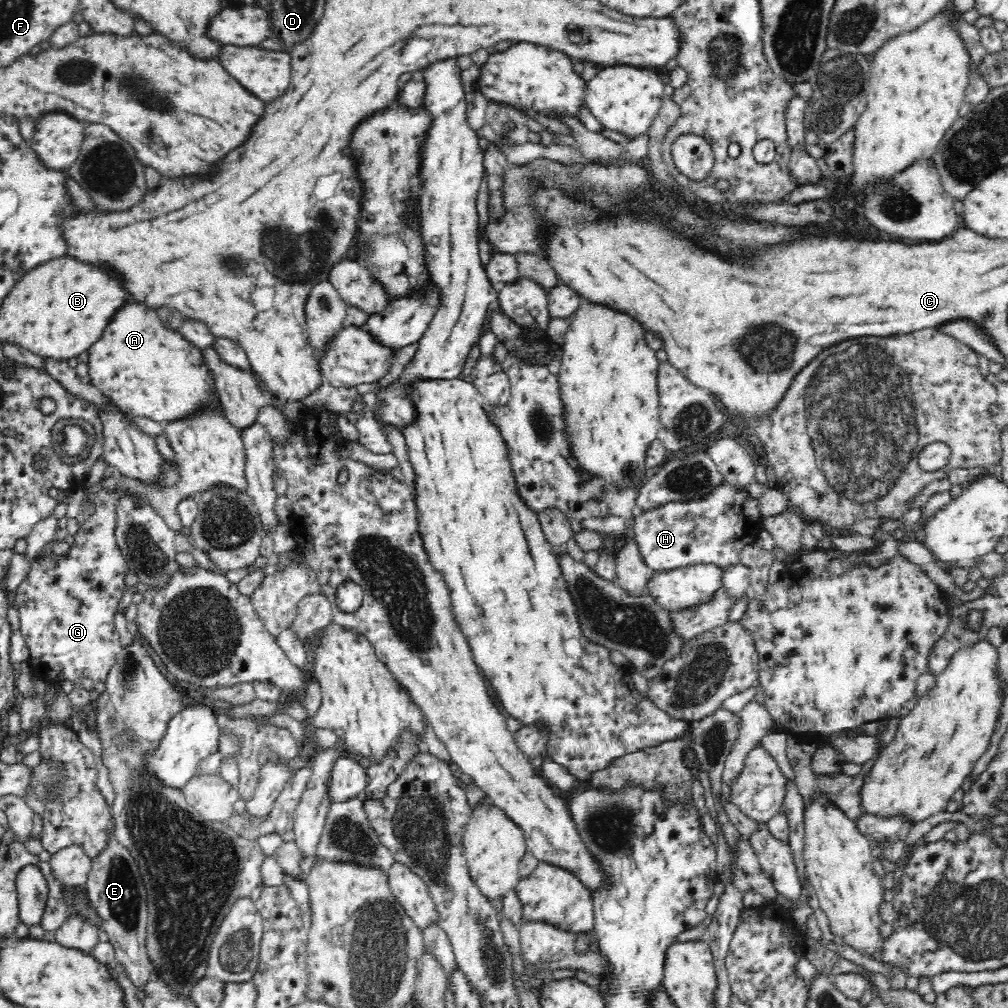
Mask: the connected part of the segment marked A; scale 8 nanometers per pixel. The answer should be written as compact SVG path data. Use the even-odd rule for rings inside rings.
M124 304L112 313L103 333L90 345L84 358L88 364L88 382L108 396L116 408L132 412L137 416L146 416L162 424L176 417L186 417L202 406L219 400L208 367L204 365L201 349L186 340L178 330L166 328L155 309L144 304Z

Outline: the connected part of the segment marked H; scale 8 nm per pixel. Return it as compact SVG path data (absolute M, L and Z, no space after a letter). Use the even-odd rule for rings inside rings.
M724 480L698 500L669 502L661 508L644 511L634 518L634 540L640 547L642 558L653 571L685 567L693 564L715 564L725 569L740 564L740 554L746 546L755 544L756 536L762 532L763 519L758 498L750 495L746 485L736 485Z

